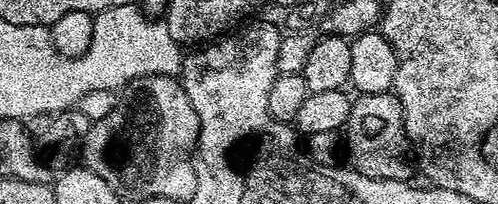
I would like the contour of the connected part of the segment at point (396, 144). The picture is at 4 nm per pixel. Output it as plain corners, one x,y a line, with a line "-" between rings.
395,92
361,93
353,100
346,126
346,161
351,168
370,179
408,181
412,169
414,173
413,158
404,154
409,149
404,108

